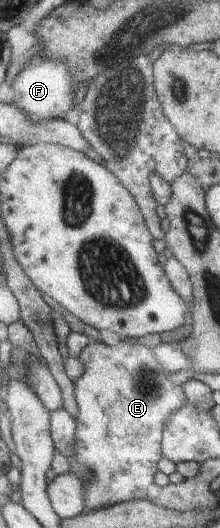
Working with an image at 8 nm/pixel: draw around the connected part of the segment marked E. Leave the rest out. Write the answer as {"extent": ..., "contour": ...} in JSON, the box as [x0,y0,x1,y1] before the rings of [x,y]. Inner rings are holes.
{"extent":[69,341,188,511],"contour":[[[89,341],[83,348],[80,355],[80,360],[84,365],[84,374],[78,380],[74,381],[75,395],[79,406],[78,431],[76,435],[76,446],[74,447],[74,454],[69,458],[69,471],[75,472],[83,481],[86,493],[87,510],[93,511],[95,509],[107,508],[118,503],[133,501],[134,499],[147,499],[149,489],[155,481],[155,473],[159,471],[159,461],[163,459],[164,453],[162,450],[162,439],[166,431],[166,423],[170,417],[178,411],[180,407],[186,404],[188,397],[182,384],[175,385],[171,383],[171,372],[167,371],[162,363],[156,358],[154,351],[147,346],[140,344],[130,344],[129,342],[120,341],[118,344],[111,346],[104,342]]]}

